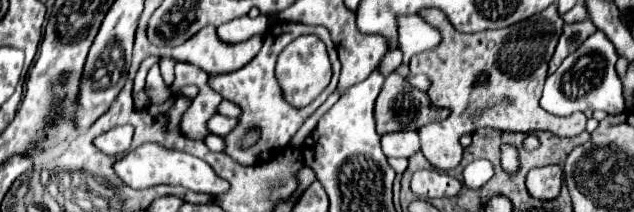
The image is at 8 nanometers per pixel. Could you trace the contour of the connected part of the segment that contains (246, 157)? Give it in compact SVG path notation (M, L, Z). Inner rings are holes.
M272 22L266 30L266 36L264 36L264 46L262 50L258 52L258 56L244 68L232 72L232 74L224 74L224 76L218 76L218 78L210 78L210 86L222 94L222 98L238 104L242 108L242 114L238 116L238 124L236 128L224 136L224 154L228 154L232 160L236 160L238 164L242 166L252 166L252 164L260 164L260 162L268 162L272 160L276 154L280 154L290 138L294 136L294 132L302 126L302 122L336 90L338 86L338 76L340 76L340 60L338 60L338 54L336 54L336 48L334 48L334 42L330 38L330 32L324 28L324 26L306 26L306 24L298 24L298 22ZM300 34L316 34L326 46L328 46L328 54L330 54L330 62L332 62L332 70L334 70L334 76L332 76L332 82L328 84L328 88L308 106L304 108L292 108L288 106L284 100L282 100L282 92L280 92L280 86L276 84L276 78L274 78L274 66L276 66L276 58L278 54L292 42L296 40ZM250 126L258 126L262 130L262 136L264 136L264 146L252 146L248 150L240 150L238 140L240 136L250 128Z

